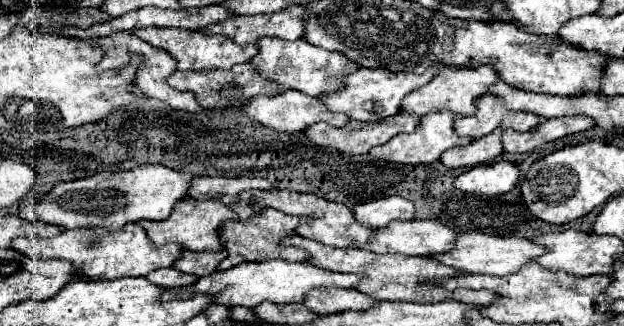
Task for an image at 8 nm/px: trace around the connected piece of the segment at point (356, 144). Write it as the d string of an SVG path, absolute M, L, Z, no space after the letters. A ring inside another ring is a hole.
M397 114L385 122L357 122L351 120L343 128L335 128L327 122L319 122L305 130L307 138L321 146L331 146L347 154L367 154L371 148L389 142L401 132L413 132L419 126L421 116Z

